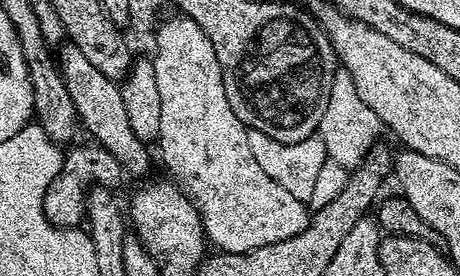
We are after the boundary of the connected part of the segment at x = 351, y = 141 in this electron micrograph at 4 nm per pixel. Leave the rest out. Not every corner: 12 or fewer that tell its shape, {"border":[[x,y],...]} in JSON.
{"border":[[345,68],[332,74],[318,135],[329,161],[357,168],[381,139],[378,114]]}

